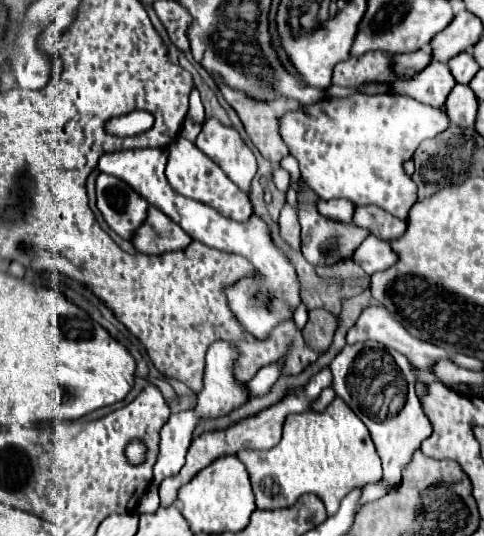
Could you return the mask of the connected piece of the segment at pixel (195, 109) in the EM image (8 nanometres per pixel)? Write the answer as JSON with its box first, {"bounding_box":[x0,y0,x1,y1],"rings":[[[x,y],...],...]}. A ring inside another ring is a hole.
{"bounding_box":[188,87,204,123],"rings":[[[193,87],[192,91],[190,91],[188,117],[194,119],[194,121],[198,121],[198,123],[204,121],[204,107],[202,107],[200,93],[198,93],[196,87]]]}

